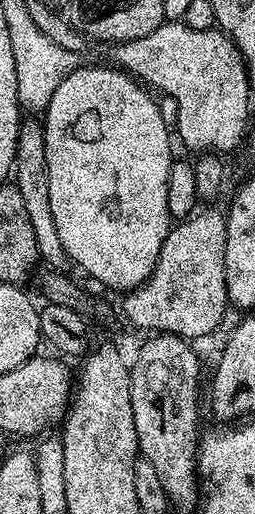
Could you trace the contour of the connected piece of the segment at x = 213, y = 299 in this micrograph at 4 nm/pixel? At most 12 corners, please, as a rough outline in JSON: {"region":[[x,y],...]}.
{"region":[[226,215],[170,229],[124,295],[145,332],[194,340],[230,309]]}

